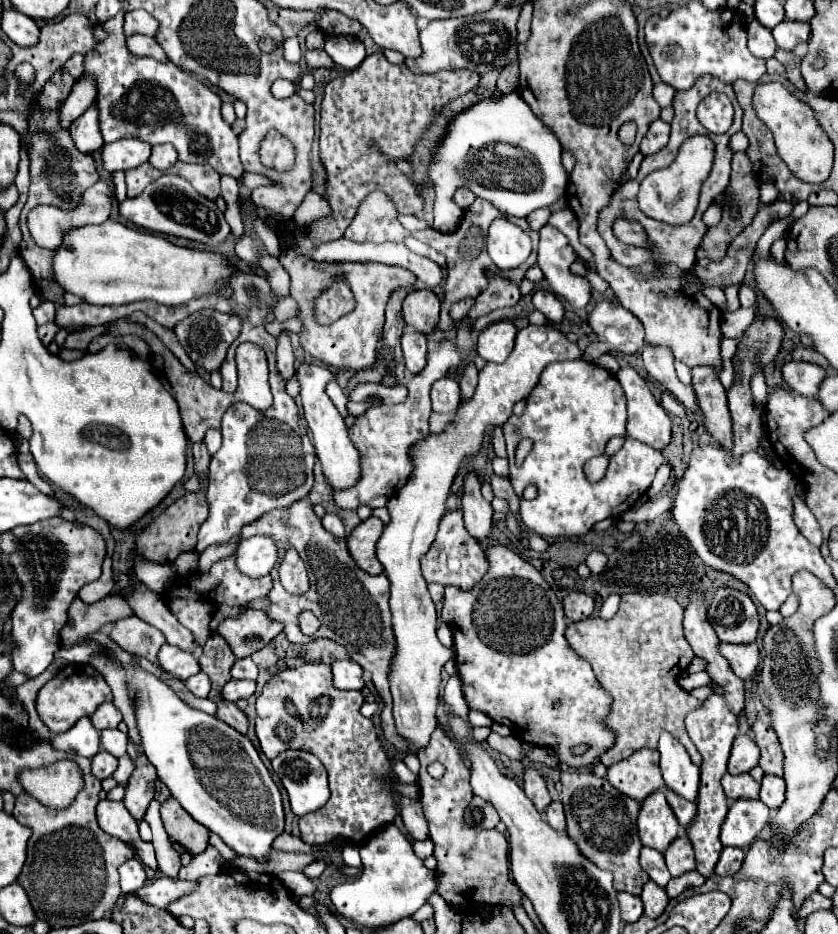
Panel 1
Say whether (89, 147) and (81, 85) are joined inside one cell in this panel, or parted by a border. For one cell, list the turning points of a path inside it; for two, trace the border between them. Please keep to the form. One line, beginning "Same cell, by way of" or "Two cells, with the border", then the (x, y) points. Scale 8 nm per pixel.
Two cells, with the border (69, 128), (72, 125), (72, 122), (77, 120), (77, 117), (80, 117), (92, 104), (95, 103)

